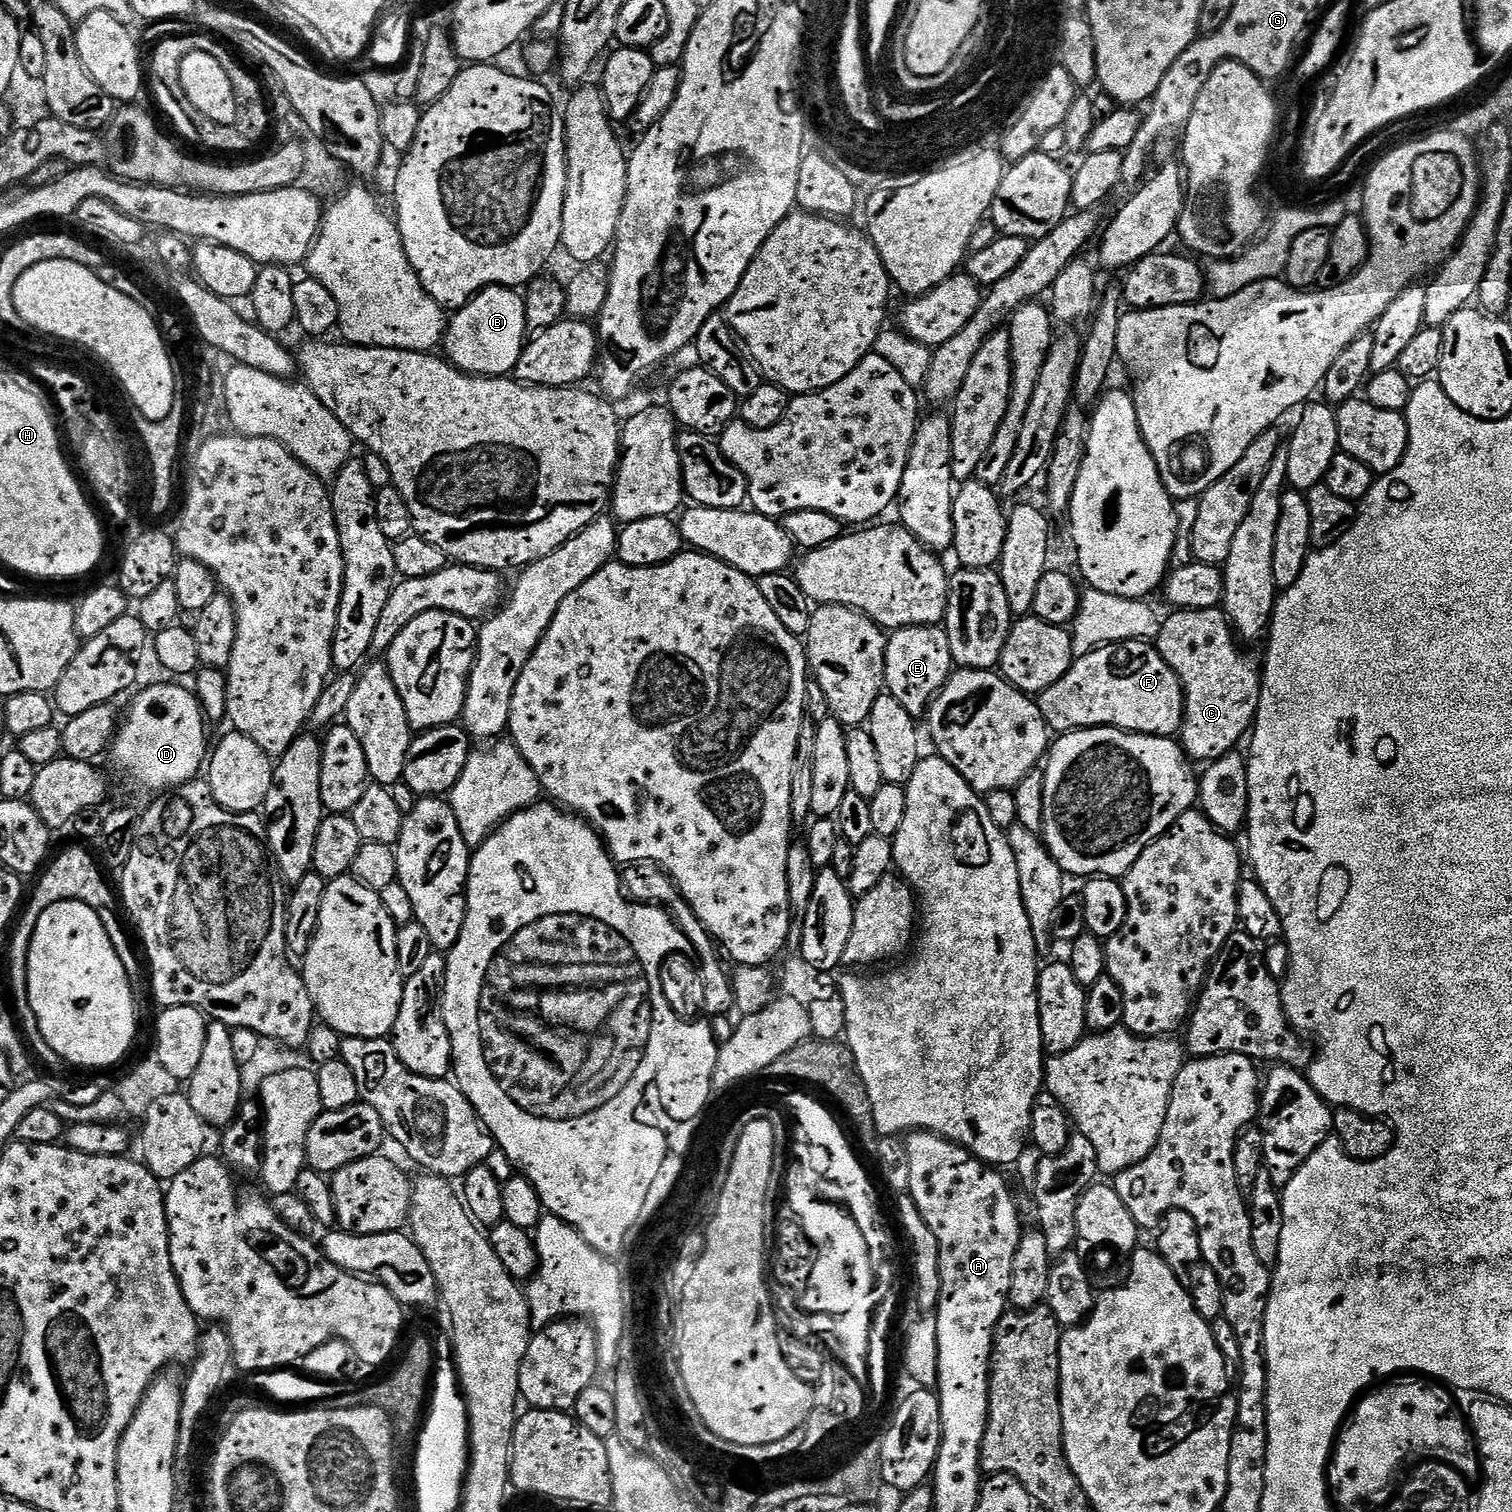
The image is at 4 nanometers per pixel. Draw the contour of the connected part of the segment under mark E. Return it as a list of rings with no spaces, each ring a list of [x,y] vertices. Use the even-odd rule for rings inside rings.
[[[910,626],[895,629],[887,637],[886,662],[884,663],[884,688],[887,695],[898,698],[906,706],[906,714],[923,717],[954,671],[950,638],[940,626]]]

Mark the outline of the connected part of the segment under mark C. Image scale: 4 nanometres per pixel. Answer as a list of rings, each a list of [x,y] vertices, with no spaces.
[[[1182,608],[1169,613],[1163,617],[1154,643],[1184,687],[1184,724],[1178,740],[1193,761],[1211,762],[1227,752],[1237,751],[1241,747],[1240,739],[1251,733],[1258,714],[1262,668],[1236,645],[1238,637],[1220,608]]]

